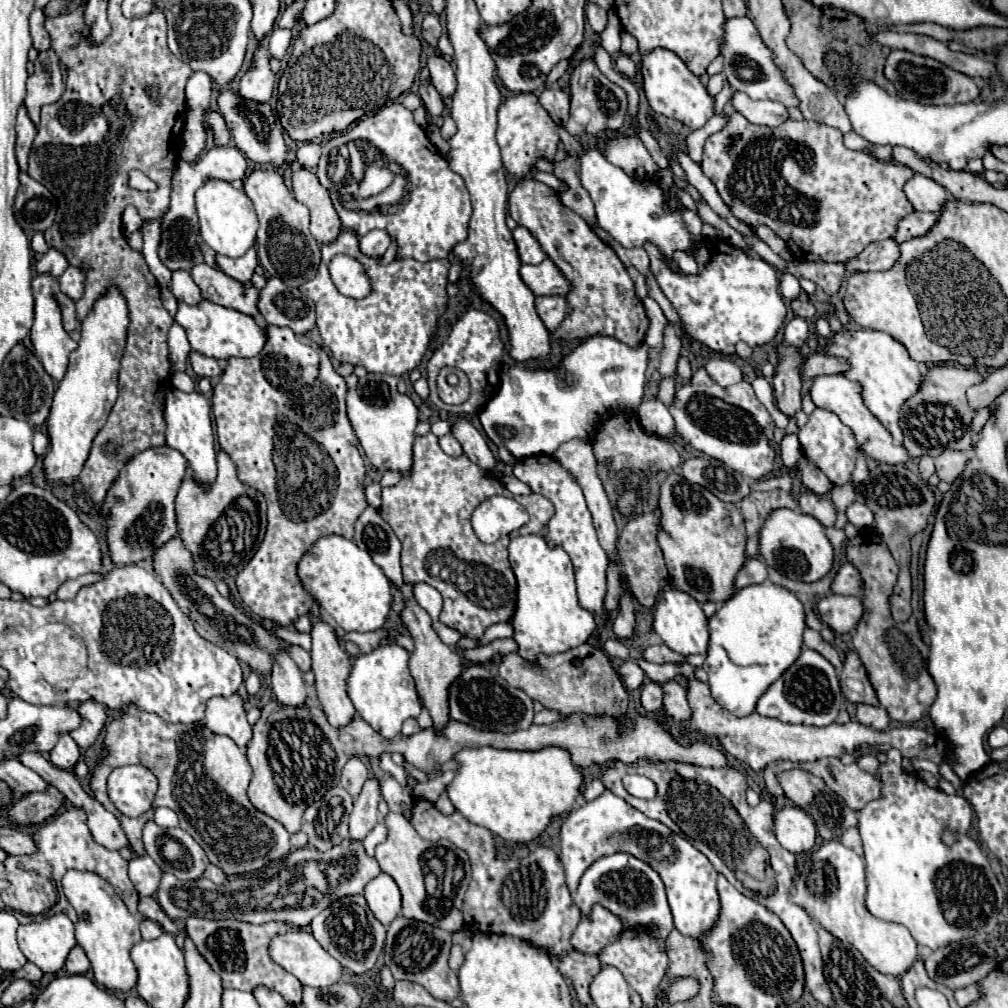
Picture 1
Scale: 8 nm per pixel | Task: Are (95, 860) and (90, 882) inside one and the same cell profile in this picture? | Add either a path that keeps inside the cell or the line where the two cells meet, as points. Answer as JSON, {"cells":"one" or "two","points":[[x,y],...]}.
{"cells":"two","points":[[63,879],[64,875],[72,869],[93,871],[100,875],[100,877],[107,879],[112,884],[116,893]]}

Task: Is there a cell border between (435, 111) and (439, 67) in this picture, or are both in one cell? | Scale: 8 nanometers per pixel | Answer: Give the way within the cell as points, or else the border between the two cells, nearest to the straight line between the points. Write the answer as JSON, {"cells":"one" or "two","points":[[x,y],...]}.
{"cells":"two","points":[[430,78],[432,80],[432,83],[436,86],[438,93],[440,93],[440,95],[443,97],[443,100],[446,101]]}

